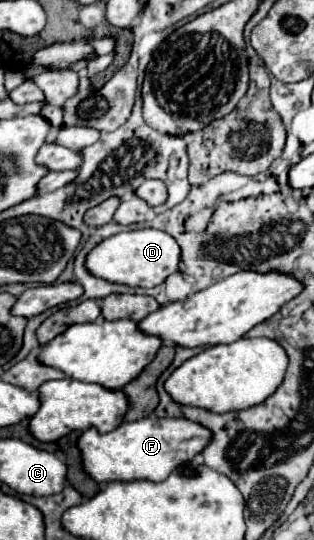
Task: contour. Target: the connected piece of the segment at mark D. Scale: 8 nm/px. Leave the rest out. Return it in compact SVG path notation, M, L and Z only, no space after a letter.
M135 229L117 233L103 243L99 243L87 255L87 269L101 279L123 283L129 287L157 287L161 285L171 273L179 269L181 263L181 247L177 241L159 229Z

